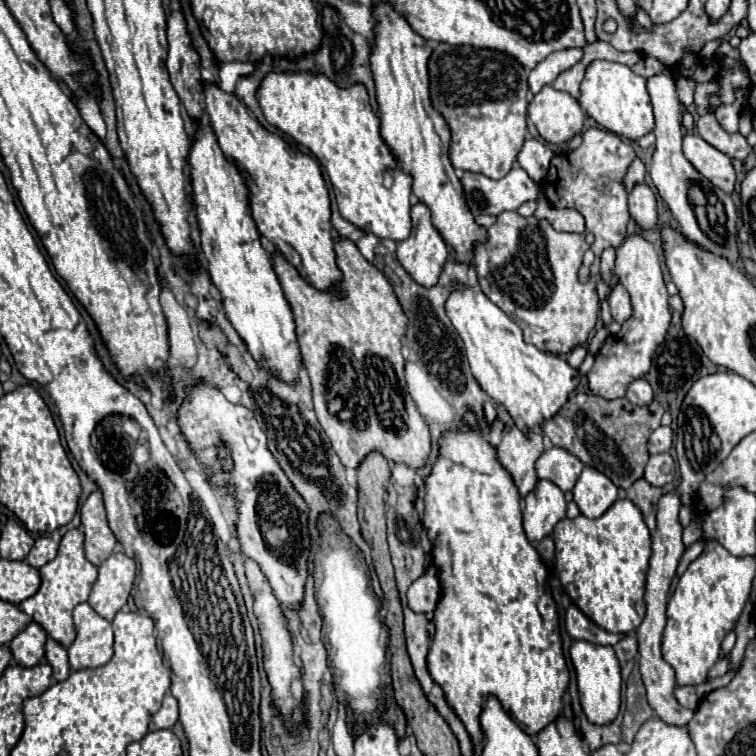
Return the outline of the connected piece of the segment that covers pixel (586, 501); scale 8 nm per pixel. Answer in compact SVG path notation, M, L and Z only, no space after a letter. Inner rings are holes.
M584 465L574 489L574 501L586 517L600 517L618 499L616 485L594 467Z

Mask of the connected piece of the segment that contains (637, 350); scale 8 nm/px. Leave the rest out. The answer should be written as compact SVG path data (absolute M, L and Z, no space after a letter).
M628 235L616 249L616 275L620 283L628 289L634 311L632 317L622 323L622 331L618 335L610 335L604 341L602 349L596 353L594 367L588 373L590 391L604 399L624 397L628 383L648 373L652 355L656 347L664 343L672 319L668 307L668 291L662 279L660 257L650 241L646 241L642 235Z

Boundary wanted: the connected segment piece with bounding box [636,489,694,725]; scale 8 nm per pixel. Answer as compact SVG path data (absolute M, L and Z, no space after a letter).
M674 491L662 495L660 503L658 503L658 513L656 513L656 521L658 521L658 529L652 537L652 557L650 557L650 567L648 567L648 575L646 575L646 617L640 623L640 627L636 629L636 637L638 637L638 647L640 647L640 673L642 673L642 681L644 687L648 691L648 703L652 705L652 709L656 711L656 715L660 719L664 719L666 723L672 725L686 725L692 719L692 711L680 707L680 703L676 703L676 697L672 695L674 687L676 687L676 677L674 677L674 669L672 665L668 665L662 659L660 653L660 643L662 643L662 633L664 633L664 625L666 625L666 605L668 605L668 589L670 589L670 581L674 579L678 561L684 553L684 543L682 543L682 525L678 521L678 511L680 511L680 497Z

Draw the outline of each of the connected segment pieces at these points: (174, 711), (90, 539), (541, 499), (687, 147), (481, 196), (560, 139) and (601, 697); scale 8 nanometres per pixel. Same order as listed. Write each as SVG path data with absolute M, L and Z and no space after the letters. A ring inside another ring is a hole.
M166 693L160 711L152 717L149 725L149 731L156 731L160 729L172 729L172 725L178 721L178 701Z
M94 491L84 501L80 509L80 517L82 517L84 535L86 535L86 543L84 543L86 559L94 565L100 565L112 555L112 549L116 545L116 537L110 531L108 521L106 521L102 491Z
M540 479L524 497L524 531L532 543L552 535L554 525L566 517L564 493L548 479Z
M686 133L682 141L682 151L686 159L716 187L720 187L726 193L732 193L736 183L736 173L730 163L730 157L726 157L722 151L714 149L710 143L706 143L696 133Z
M512 167L510 173L502 179L490 179L482 173L470 173L464 171L460 177L466 205L474 215L500 215L502 211L516 211L522 203L538 199L538 185L528 177L528 173L522 167Z
M546 85L532 97L528 117L544 141L562 145L582 131L586 115L570 93Z
M574 641L570 647L570 659L576 669L580 703L586 717L596 725L606 725L616 719L620 711L620 663L610 645L596 645L590 641Z

